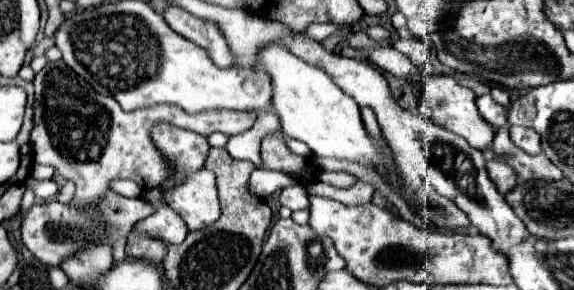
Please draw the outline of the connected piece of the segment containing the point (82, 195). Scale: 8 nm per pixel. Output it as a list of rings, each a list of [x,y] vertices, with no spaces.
[[[48,61],[44,69],[36,73],[34,87],[34,129],[30,133],[34,159],[38,163],[42,163],[42,159],[52,159],[52,165],[60,165],[64,175],[66,171],[76,171],[76,197],[72,201],[76,207],[94,205],[106,193],[106,185],[112,179],[132,179],[142,189],[154,189],[172,175],[172,169],[168,169],[168,163],[150,139],[150,129],[156,121],[168,121],[204,137],[214,131],[238,135],[250,129],[256,121],[256,113],[216,109],[190,115],[178,105],[154,105],[124,111],[114,97],[96,93],[64,61]]]

